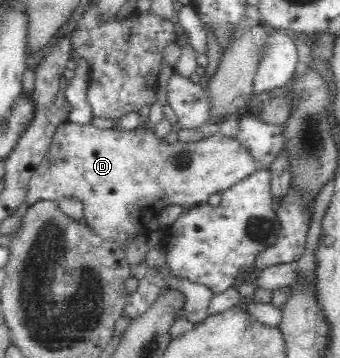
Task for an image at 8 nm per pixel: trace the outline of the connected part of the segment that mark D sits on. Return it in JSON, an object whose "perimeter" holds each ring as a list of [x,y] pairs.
{"perimeter":[[[65,121],[55,128],[45,157],[35,167],[25,200],[31,205],[40,199],[60,200],[73,196],[83,202],[87,226],[103,239],[115,240],[125,247],[127,237],[147,234],[147,223],[170,203],[180,203],[183,207],[207,203],[211,193],[223,192],[257,170],[257,160],[249,147],[220,132],[197,142],[169,144],[157,139],[148,126],[121,131]]]}

